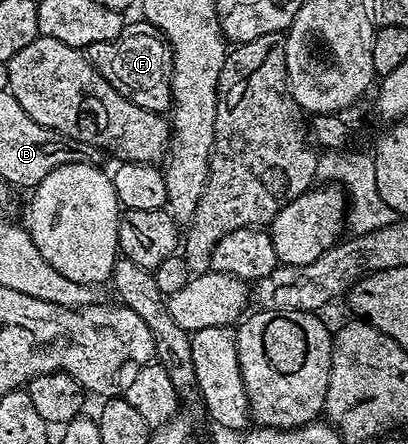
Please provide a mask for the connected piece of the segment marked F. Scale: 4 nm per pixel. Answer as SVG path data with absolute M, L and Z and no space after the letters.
M138 20L122 29L119 36L110 42L96 42L87 47L87 57L95 69L131 104L165 112L173 105L173 92L169 80L173 77L173 52L168 42L153 29L150 22Z

